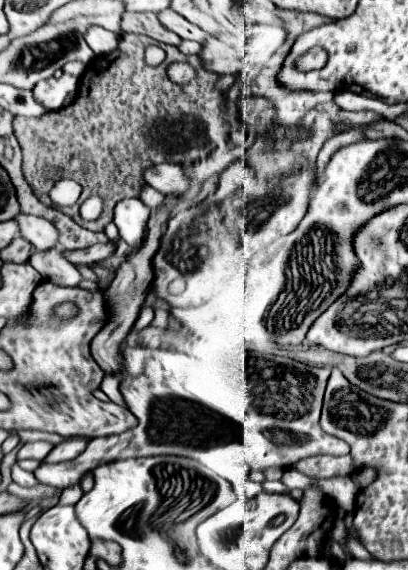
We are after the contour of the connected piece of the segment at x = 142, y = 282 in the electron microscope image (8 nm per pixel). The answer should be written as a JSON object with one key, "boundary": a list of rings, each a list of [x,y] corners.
{"boundary":[[[168,196],[168,202],[166,206],[158,208],[158,218],[154,218],[154,226],[150,228],[150,238],[146,238],[146,246],[140,246],[116,272],[116,278],[112,280],[112,284],[108,288],[104,288],[104,304],[106,304],[106,312],[108,312],[108,318],[106,318],[106,324],[102,326],[102,330],[92,338],[92,356],[94,360],[98,362],[98,366],[104,370],[104,372],[120,372],[120,362],[118,362],[118,346],[124,342],[124,336],[128,334],[128,330],[134,326],[136,318],[138,318],[138,312],[140,312],[140,306],[154,282],[154,268],[152,268],[152,258],[154,254],[158,252],[158,246],[160,246],[160,236],[162,236],[162,224],[168,220],[172,208],[178,204],[178,198],[170,198]]]}

